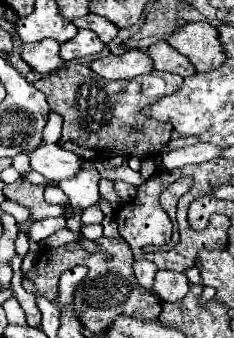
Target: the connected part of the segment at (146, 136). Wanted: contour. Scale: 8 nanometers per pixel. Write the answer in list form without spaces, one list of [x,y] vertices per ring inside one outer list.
[[[76,63],[36,79],[34,87],[46,95],[50,109],[64,119],[60,137],[62,149],[68,149],[86,161],[106,161],[114,155],[126,159],[154,157],[154,153],[168,145],[173,127],[142,115],[140,109],[180,89],[182,81],[180,75],[166,71],[152,71],[128,81],[108,81],[90,67]]]

